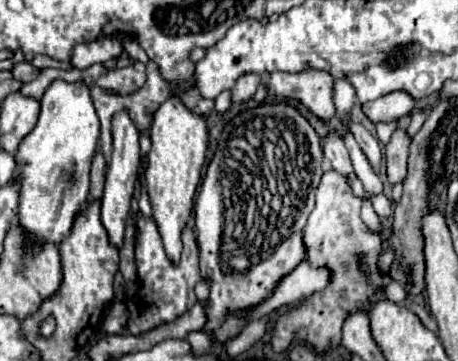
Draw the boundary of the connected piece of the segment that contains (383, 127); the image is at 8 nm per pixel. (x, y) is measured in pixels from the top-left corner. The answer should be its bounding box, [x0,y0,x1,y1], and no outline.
[377,120,397,144]

